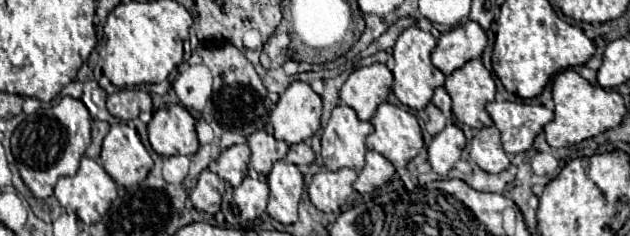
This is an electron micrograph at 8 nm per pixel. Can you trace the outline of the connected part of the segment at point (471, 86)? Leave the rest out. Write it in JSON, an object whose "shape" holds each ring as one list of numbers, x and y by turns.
{"shape":[[471,59,447,75,445,89,451,93,453,113,461,123,473,129,493,125,485,105,495,99,495,81,481,59]]}

